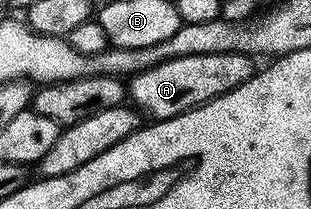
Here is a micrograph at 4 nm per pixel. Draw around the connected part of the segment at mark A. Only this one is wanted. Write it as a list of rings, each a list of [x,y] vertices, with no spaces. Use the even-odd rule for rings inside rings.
[[[250,53],[181,55],[177,59],[162,61],[130,78],[129,101],[146,116],[148,113],[148,118],[164,121],[190,109],[196,109],[198,105],[209,103],[233,91],[233,87],[241,87],[241,83],[249,83],[249,79],[257,72],[255,61],[256,58]]]

